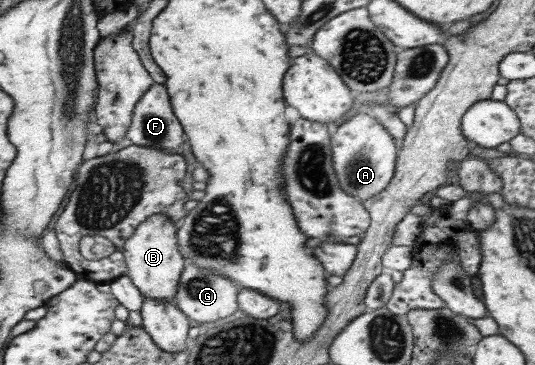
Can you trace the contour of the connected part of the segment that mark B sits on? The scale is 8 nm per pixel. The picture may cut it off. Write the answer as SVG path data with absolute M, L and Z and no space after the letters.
M150 216L137 228L126 243L127 275L141 290L144 298L175 302L186 269L185 256L181 251L179 227L168 216Z

